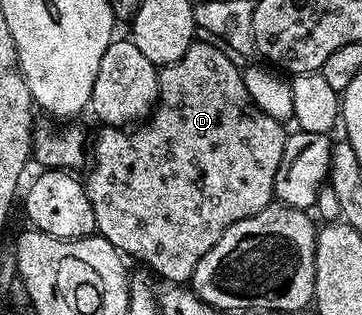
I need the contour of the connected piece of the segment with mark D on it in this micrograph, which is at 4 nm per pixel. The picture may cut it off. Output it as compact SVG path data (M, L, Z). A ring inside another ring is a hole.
M194 41L188 46L182 58L159 68L160 97L156 100L156 106L147 122L133 126L131 130L111 125L99 128L101 131L96 135L96 147L94 143L90 151L88 179L83 180L84 191L90 197L90 209L94 209L96 231L101 237L110 241L110 245L114 245L121 255L129 260L137 259L140 262L137 264L143 265L149 272L157 271L162 278L168 279L164 281L172 285L184 285L191 280L194 269L198 269L198 261L202 261L202 257L206 257L206 253L210 253L210 249L218 245L222 233L226 233L230 225L266 209L268 204L273 202L272 190L275 185L275 175L278 173L279 163L282 161L283 150L286 149L288 139L285 124L270 117L262 109L258 109L258 105L250 97L246 89L244 72L239 66L236 68L235 61L237 60L223 46L212 41L204 42L208 43Z

